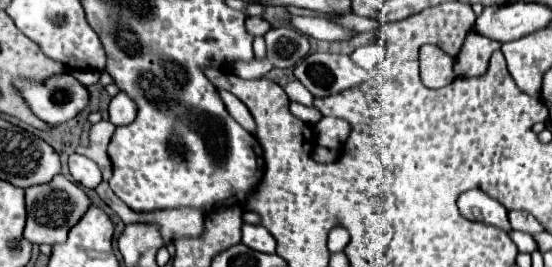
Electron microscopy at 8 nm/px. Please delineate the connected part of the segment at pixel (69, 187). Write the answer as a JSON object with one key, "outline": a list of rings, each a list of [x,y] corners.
{"outline":[[[62,174],[52,178],[50,184],[40,184],[40,186],[28,188],[26,190],[28,220],[26,220],[26,228],[24,228],[24,238],[32,244],[50,244],[50,246],[64,242],[70,226],[74,226],[74,222],[78,222],[78,218],[82,218],[82,214],[86,212],[86,206],[90,206],[90,200],[84,194],[84,190],[78,184],[64,178]]]}

